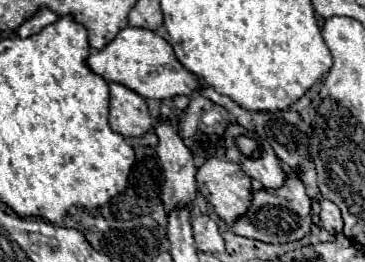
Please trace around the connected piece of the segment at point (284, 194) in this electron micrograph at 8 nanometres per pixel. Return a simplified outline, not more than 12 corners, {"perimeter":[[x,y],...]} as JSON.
{"perimeter":[[303,181],[253,193],[233,233],[265,243],[311,229]]}

